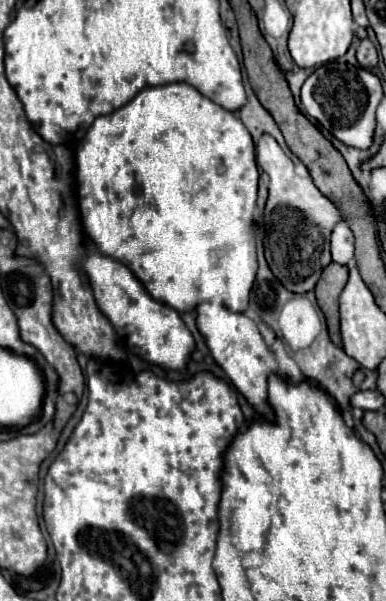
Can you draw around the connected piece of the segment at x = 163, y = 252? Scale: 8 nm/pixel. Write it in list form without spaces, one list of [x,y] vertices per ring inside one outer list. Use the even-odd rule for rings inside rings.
[[[164,84],[142,90],[134,100],[130,100],[124,108],[114,110],[108,116],[98,116],[92,126],[88,128],[82,144],[78,146],[76,154],[76,194],[78,194],[78,210],[84,234],[96,244],[98,252],[122,262],[130,268],[130,272],[142,280],[146,292],[156,300],[162,302],[176,312],[192,312],[198,304],[210,302],[220,304],[232,312],[246,312],[250,290],[254,284],[254,276],[258,270],[256,262],[256,240],[252,230],[252,214],[256,208],[256,192],[258,192],[258,168],[254,160],[254,144],[250,132],[244,128],[242,120],[206,96],[202,96],[190,84]],[[136,184],[142,186],[142,194],[136,194]]]

